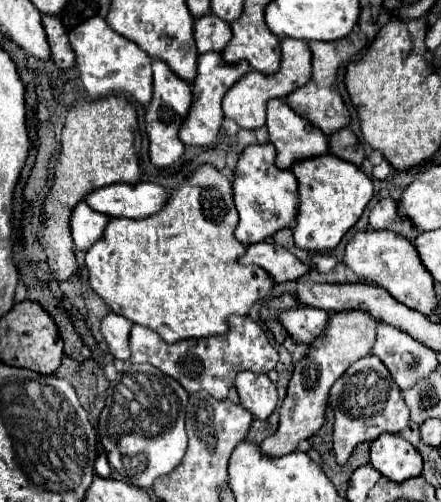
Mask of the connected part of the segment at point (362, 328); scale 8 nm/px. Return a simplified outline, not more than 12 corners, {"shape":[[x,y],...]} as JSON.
{"shape":[[331,314],[295,364],[287,438],[265,438],[271,458],[297,450],[325,424],[331,386],[369,356],[375,318]]}

